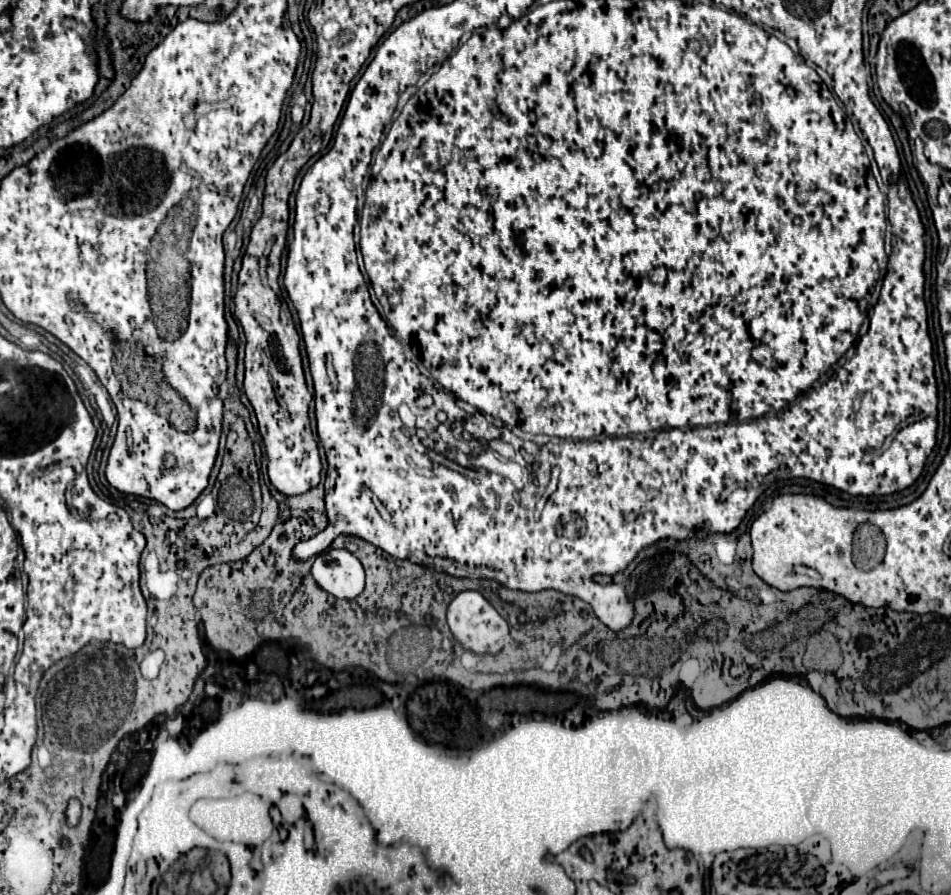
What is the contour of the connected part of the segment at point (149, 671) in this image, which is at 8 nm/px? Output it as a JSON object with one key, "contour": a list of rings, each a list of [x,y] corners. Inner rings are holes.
{"contour":[[[160,649],[148,653],[148,655],[144,657],[142,665],[140,665],[140,669],[142,669],[142,677],[144,677],[144,679],[156,679],[162,661],[164,661],[164,653],[162,653]]]}

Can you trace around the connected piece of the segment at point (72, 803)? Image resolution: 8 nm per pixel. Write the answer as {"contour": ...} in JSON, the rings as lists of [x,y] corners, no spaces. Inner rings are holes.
{"contour":[[[72,797],[66,807],[66,823],[70,827],[76,827],[80,823],[80,813],[82,813],[82,803],[80,803],[80,799]]]}

